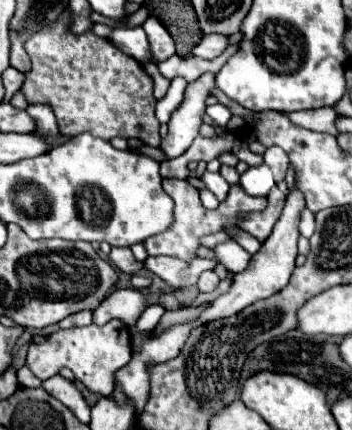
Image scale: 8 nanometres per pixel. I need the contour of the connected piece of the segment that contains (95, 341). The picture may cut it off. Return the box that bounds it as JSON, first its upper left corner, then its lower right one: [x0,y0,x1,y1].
[27,320,129,396]

